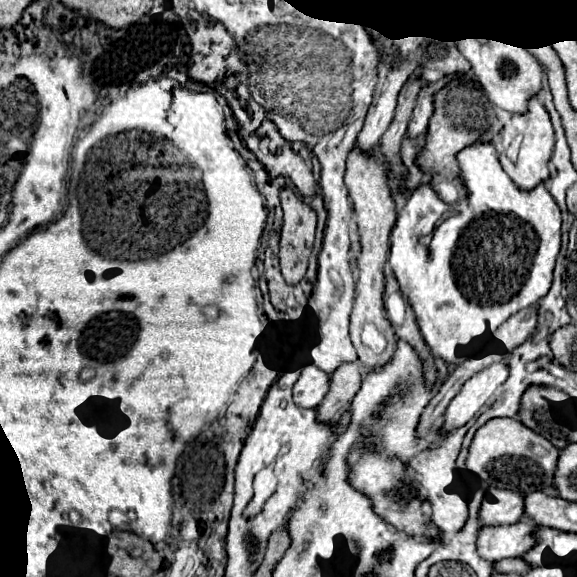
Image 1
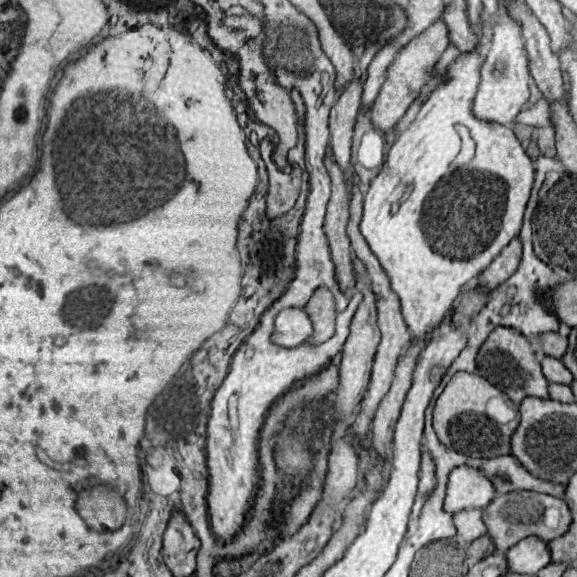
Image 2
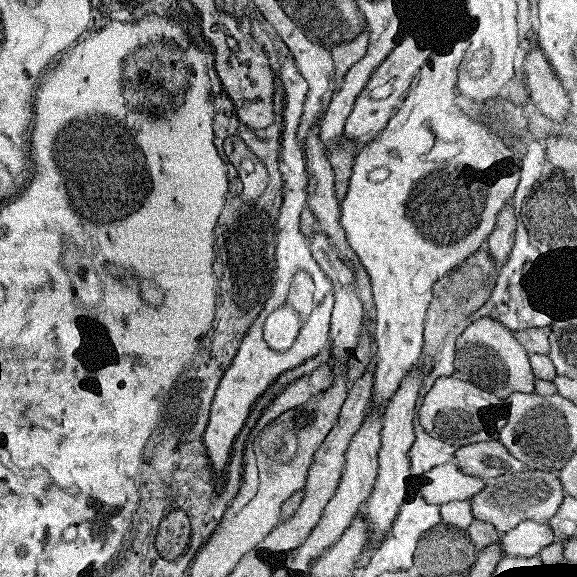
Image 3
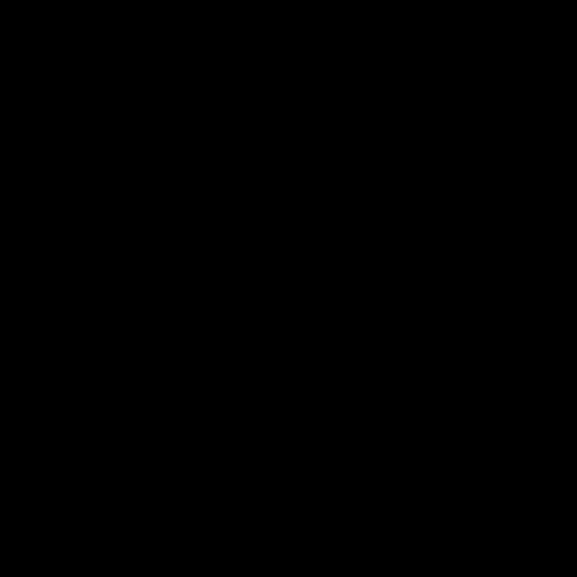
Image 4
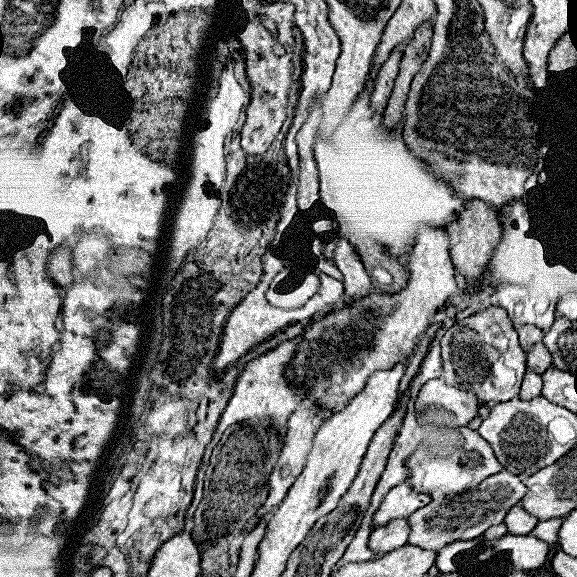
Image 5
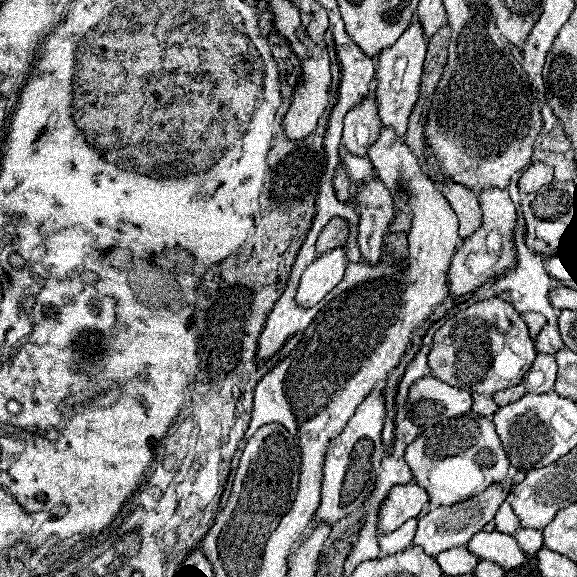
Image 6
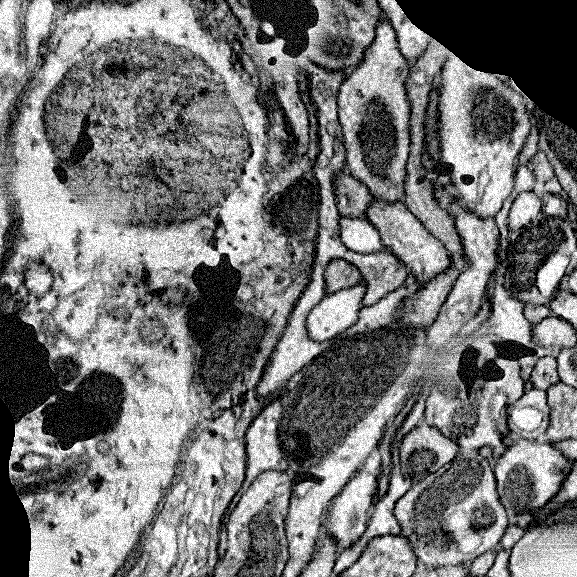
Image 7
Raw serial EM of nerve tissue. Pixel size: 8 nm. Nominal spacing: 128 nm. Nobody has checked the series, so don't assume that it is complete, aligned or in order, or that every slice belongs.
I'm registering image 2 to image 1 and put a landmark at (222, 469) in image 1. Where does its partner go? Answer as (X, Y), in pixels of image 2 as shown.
(190, 424)

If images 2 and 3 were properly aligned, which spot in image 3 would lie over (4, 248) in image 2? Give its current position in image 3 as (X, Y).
(9, 255)

